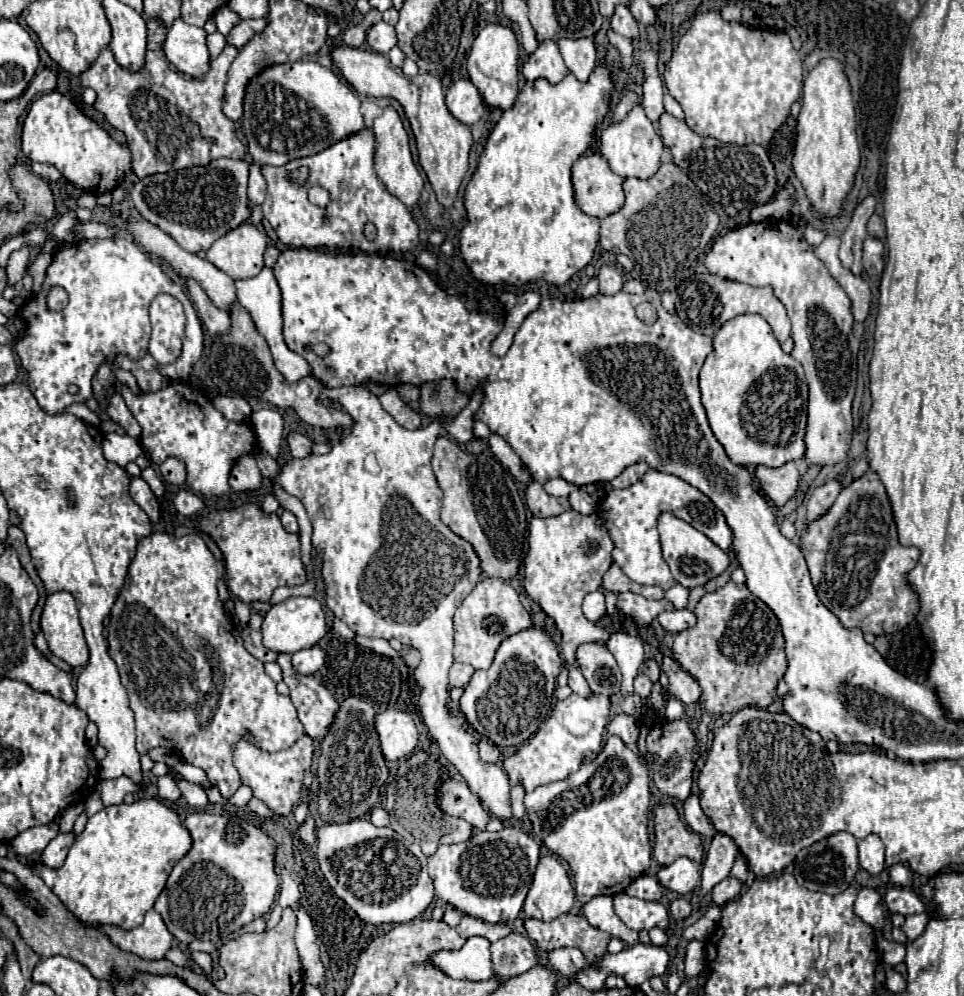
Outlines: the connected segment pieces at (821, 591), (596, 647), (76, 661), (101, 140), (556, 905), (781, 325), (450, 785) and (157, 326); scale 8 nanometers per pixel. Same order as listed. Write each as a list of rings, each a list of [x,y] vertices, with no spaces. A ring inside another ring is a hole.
[[[868,470],[862,478],[846,486],[838,494],[832,508],[806,528],[806,534],[802,536],[802,552],[818,598],[832,614],[840,618],[844,628],[860,626],[864,632],[872,632],[874,636],[878,636],[882,632],[902,630],[914,620],[918,612],[918,602],[916,594],[906,584],[904,574],[916,566],[920,552],[912,546],[906,548],[898,542],[896,524],[892,518],[892,508],[886,490],[874,472]]]
[[[588,642],[580,644],[576,650],[578,656],[578,666],[588,680],[590,688],[594,692],[606,694],[606,696],[620,696],[620,682],[622,682],[622,672],[612,656],[612,652],[606,646]]]
[[[50,594],[42,612],[40,626],[54,656],[62,658],[72,668],[86,666],[88,646],[84,640],[84,632],[72,594]]]
[[[48,92],[30,106],[22,126],[22,152],[32,162],[54,164],[66,180],[92,194],[114,190],[120,178],[130,170],[128,146],[120,146],[112,140],[106,130],[86,118],[76,104],[60,92]]]
[[[556,854],[540,856],[528,890],[524,912],[528,918],[550,922],[574,906],[574,886],[568,870]]]
[[[694,274],[678,286],[676,314],[694,332],[714,336],[714,332],[720,330],[730,318],[736,318],[738,314],[752,314],[752,312],[762,314],[762,318],[766,318],[778,342],[784,342],[790,336],[790,320],[786,316],[782,302],[772,294],[772,288],[754,288],[754,286],[740,284],[740,282],[722,280],[712,274]]]
[[[448,776],[436,788],[436,802],[442,814],[452,818],[462,818],[476,830],[484,830],[490,814],[482,808],[480,800],[470,792],[464,780],[458,776]]]
[[[160,294],[150,304],[150,320],[152,320],[152,338],[148,352],[160,366],[176,362],[186,322],[182,304],[168,294]]]

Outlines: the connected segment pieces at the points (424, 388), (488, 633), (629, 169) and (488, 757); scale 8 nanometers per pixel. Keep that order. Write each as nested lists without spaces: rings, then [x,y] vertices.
[[[442,378],[421,386],[419,409],[432,418],[438,418],[438,416],[452,418],[468,404],[468,400],[470,400],[468,394],[458,390],[454,380]]]
[[[482,578],[454,614],[454,660],[472,664],[476,670],[486,670],[490,668],[498,646],[512,634],[528,630],[530,626],[530,614],[520,604],[518,592],[506,580]]]
[[[642,104],[636,106],[620,124],[610,124],[602,136],[602,156],[608,160],[612,172],[616,172],[622,178],[652,178],[658,172],[660,166],[660,154],[664,150],[662,138],[656,134],[652,122],[644,114]]]
[[[482,738],[480,740],[480,758],[484,762],[490,762],[490,764],[496,764],[500,760],[500,748],[496,744],[492,744],[490,740]]]

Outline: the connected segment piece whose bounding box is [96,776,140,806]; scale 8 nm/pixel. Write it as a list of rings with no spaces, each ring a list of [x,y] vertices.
[[[122,776],[122,778],[116,778],[116,780],[100,780],[96,790],[102,792],[102,804],[112,806],[112,804],[122,804],[124,796],[128,792],[138,792],[140,786],[136,786],[132,780]]]

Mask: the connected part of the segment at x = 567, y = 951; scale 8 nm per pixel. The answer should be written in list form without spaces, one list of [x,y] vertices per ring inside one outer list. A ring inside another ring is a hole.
[[[560,948],[560,950],[552,950],[548,954],[548,966],[554,968],[556,972],[564,974],[566,978],[570,978],[570,974],[578,974],[578,970],[582,970],[584,962],[586,960],[578,948]]]

